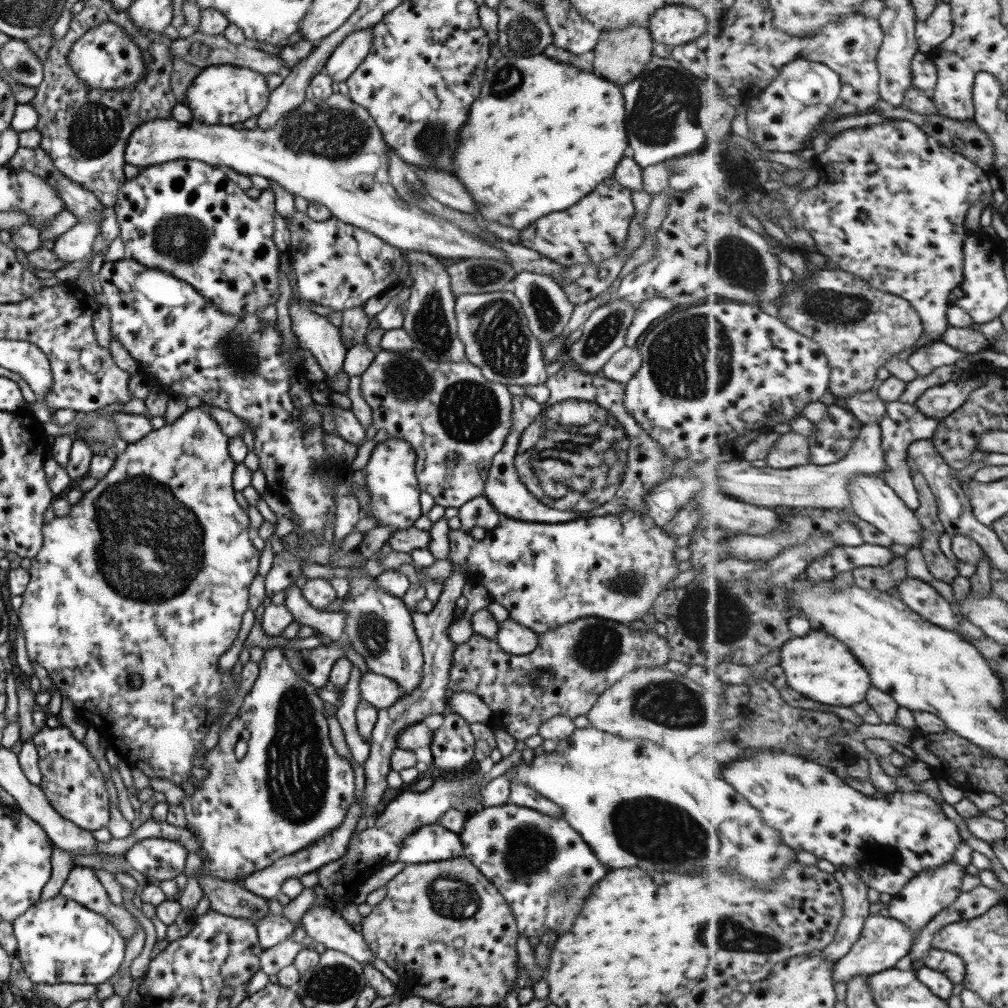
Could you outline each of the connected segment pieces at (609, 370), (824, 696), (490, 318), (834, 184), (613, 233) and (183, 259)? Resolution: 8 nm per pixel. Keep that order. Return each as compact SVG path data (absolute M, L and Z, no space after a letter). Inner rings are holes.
M624 345L612 355L612 358L603 366L600 374L614 382L626 385L641 367L642 357L636 347Z
M818 630L804 638L790 640L782 652L782 666L790 687L814 698L814 701L832 706L852 707L863 703L873 687L870 672L862 666L856 654L844 642Z
M512 289L458 295L454 312L466 358L480 368L487 380L506 386L538 386L547 381L544 348L534 338L520 299Z
M894 119L888 123L870 125L869 127L846 129L833 139L830 139L827 146L828 148L817 156L816 164L822 169L819 173L821 181L818 185L811 189L801 189L798 184L791 187L784 186L771 195L783 200L785 208L790 211L797 228L803 234L810 234L810 247L812 250L824 255L833 265L867 280L874 288L911 300L911 303L915 305L916 310L923 317L925 331L928 333L927 337L929 340L926 345L931 346L935 342L942 342L951 327L950 318L948 318L950 306L953 305L951 296L966 278L965 264L967 263L964 249L967 244L967 238L970 235L967 220L970 217L971 208L979 202L983 202L985 208L988 208L994 202L994 188L992 188L992 182L990 182L990 173L963 153L948 148L941 140L938 140L927 130L920 128L919 124L910 120Z
M614 175L602 181L576 204L547 214L520 231L520 245L564 265L598 264L624 251L635 208L632 192L616 182Z
M172 160L162 164L154 164L140 169L134 179L126 179L120 187L116 204L113 206L118 224L121 229L121 238L123 240L125 253L128 258L137 260L140 264L148 268L155 268L170 273L177 279L190 284L196 292L199 292L206 300L213 302L218 310L225 314L259 314L268 304L276 304L281 295L281 284L279 283L279 260L280 253L272 234L274 234L274 214L275 214L275 196L272 185L258 197L253 199L245 193L236 183L226 177L226 166L210 166L199 160Z

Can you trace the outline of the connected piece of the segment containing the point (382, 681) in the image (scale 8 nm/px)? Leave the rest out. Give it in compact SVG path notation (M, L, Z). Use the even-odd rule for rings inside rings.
M369 670L361 675L359 693L361 698L367 700L377 709L390 708L404 695L402 687L395 680L380 674L374 674Z

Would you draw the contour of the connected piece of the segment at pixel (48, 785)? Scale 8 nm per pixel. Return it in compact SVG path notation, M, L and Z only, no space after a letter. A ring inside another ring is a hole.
M63 725L40 729L32 741L37 750L39 769L42 773L40 787L54 810L84 830L95 831L104 828L110 818L106 781L86 746Z

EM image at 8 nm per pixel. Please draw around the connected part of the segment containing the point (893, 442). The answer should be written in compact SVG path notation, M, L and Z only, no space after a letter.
M901 400L894 402L887 401L887 403L887 415L881 422L883 426L884 451L887 453L888 467L890 467L886 473L885 480L887 484L892 486L896 490L896 493L908 503L908 506L912 508L912 510L918 511L921 507L921 499L918 490L916 490L914 478L912 478L912 470L910 470L910 466L908 466L909 450L912 444L917 440L933 439L936 436L942 420L938 417L924 414L916 403L905 403Z

